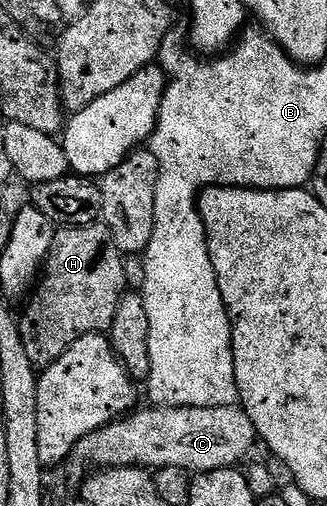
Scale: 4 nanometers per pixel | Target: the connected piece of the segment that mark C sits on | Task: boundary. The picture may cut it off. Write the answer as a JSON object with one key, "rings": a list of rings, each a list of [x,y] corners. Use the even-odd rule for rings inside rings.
{"rings":[[[236,405],[230,407],[159,407],[137,408],[135,411],[103,425],[76,444],[74,461],[93,465],[93,470],[117,469],[138,465],[155,471],[162,467],[182,467],[189,474],[209,473],[215,469],[231,469],[258,445],[254,423]]]}

